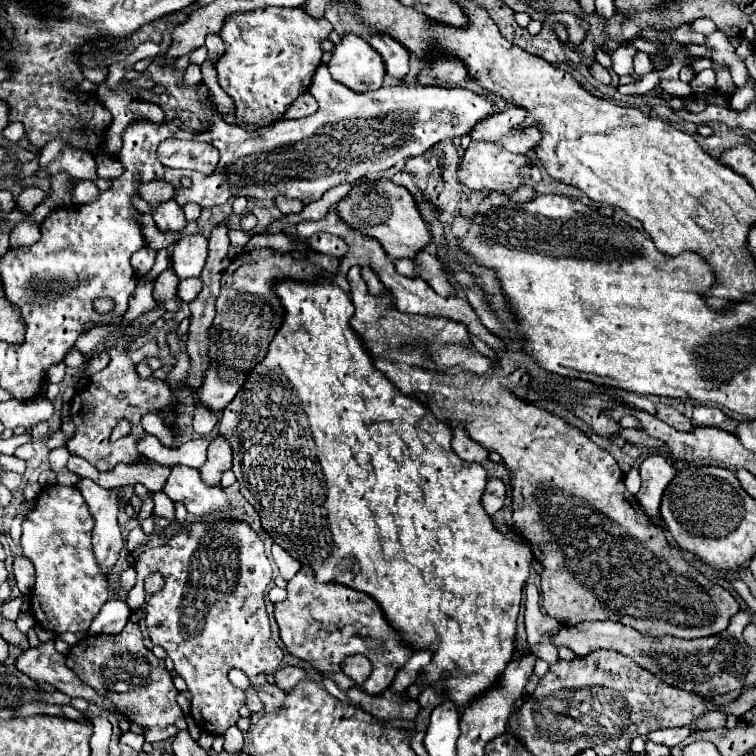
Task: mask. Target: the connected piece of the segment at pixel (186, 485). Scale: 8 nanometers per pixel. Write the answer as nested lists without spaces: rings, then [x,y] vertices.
[[[175,465],[171,469],[163,493],[171,501],[183,503],[187,507],[187,513],[197,519],[205,519],[209,513],[235,509],[229,493],[225,493],[225,487],[221,483],[205,485],[205,481],[201,481],[201,473],[185,465]]]

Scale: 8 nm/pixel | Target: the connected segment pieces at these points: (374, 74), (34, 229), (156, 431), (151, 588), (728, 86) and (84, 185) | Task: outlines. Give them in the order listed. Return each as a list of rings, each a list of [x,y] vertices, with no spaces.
[[[343,35],[341,43],[333,49],[333,59],[327,65],[333,79],[353,91],[379,89],[385,79],[383,57],[357,35]]]
[[[19,223],[11,231],[11,247],[33,245],[39,241],[39,227],[35,223]]]
[[[147,414],[142,417],[141,423],[147,433],[155,435],[163,445],[172,447],[174,434],[163,424],[159,416]]]
[[[153,573],[153,575],[149,575],[149,577],[145,579],[145,593],[147,593],[147,595],[159,591],[161,587],[163,587],[163,577],[161,577],[159,573]]]
[[[721,67],[721,69],[715,69],[715,75],[717,75],[717,89],[723,93],[723,95],[733,95],[737,91],[737,87],[733,85],[731,77],[729,77],[729,69]]]
[[[81,179],[75,185],[75,201],[77,203],[89,203],[89,201],[93,201],[97,197],[97,193],[99,193],[99,189],[95,187],[93,181]]]

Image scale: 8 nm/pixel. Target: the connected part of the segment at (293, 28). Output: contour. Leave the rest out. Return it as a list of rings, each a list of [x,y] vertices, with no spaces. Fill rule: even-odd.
[[[265,7],[265,9],[253,9],[245,13],[235,13],[225,19],[225,25],[221,27],[221,39],[225,43],[225,53],[217,63],[217,73],[219,73],[219,83],[231,95],[231,99],[237,105],[237,123],[253,123],[257,127],[271,125],[273,121],[281,119],[285,109],[301,95],[307,91],[311,85],[311,79],[321,65],[323,49],[321,43],[329,39],[329,33],[333,31],[333,25],[321,17],[315,19],[301,7],[297,9],[281,9],[281,7]]]

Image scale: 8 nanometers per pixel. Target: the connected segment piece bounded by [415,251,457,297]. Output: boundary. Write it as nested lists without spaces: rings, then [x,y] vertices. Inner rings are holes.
[[[421,251],[417,255],[415,263],[421,267],[421,279],[425,279],[441,297],[457,295],[457,289],[449,281],[447,269],[441,265],[441,261],[435,255],[431,255],[427,251]]]

